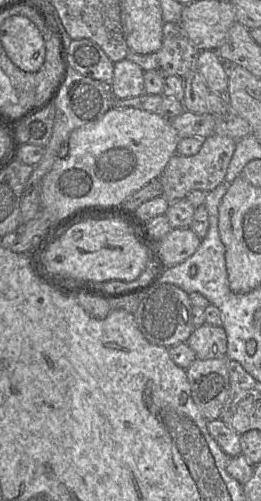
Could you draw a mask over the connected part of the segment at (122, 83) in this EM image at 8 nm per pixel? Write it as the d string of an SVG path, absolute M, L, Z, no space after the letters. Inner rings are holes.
M123 59L114 63L112 92L116 99L128 99L145 94L144 70L136 63Z

